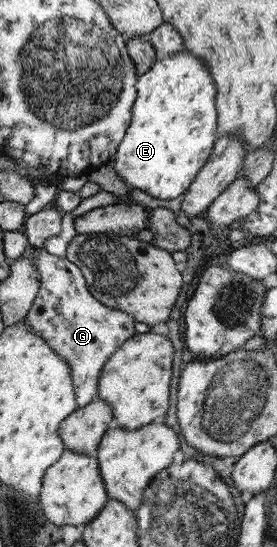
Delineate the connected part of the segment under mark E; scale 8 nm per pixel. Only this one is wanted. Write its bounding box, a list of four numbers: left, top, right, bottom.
[112,49,217,202]

